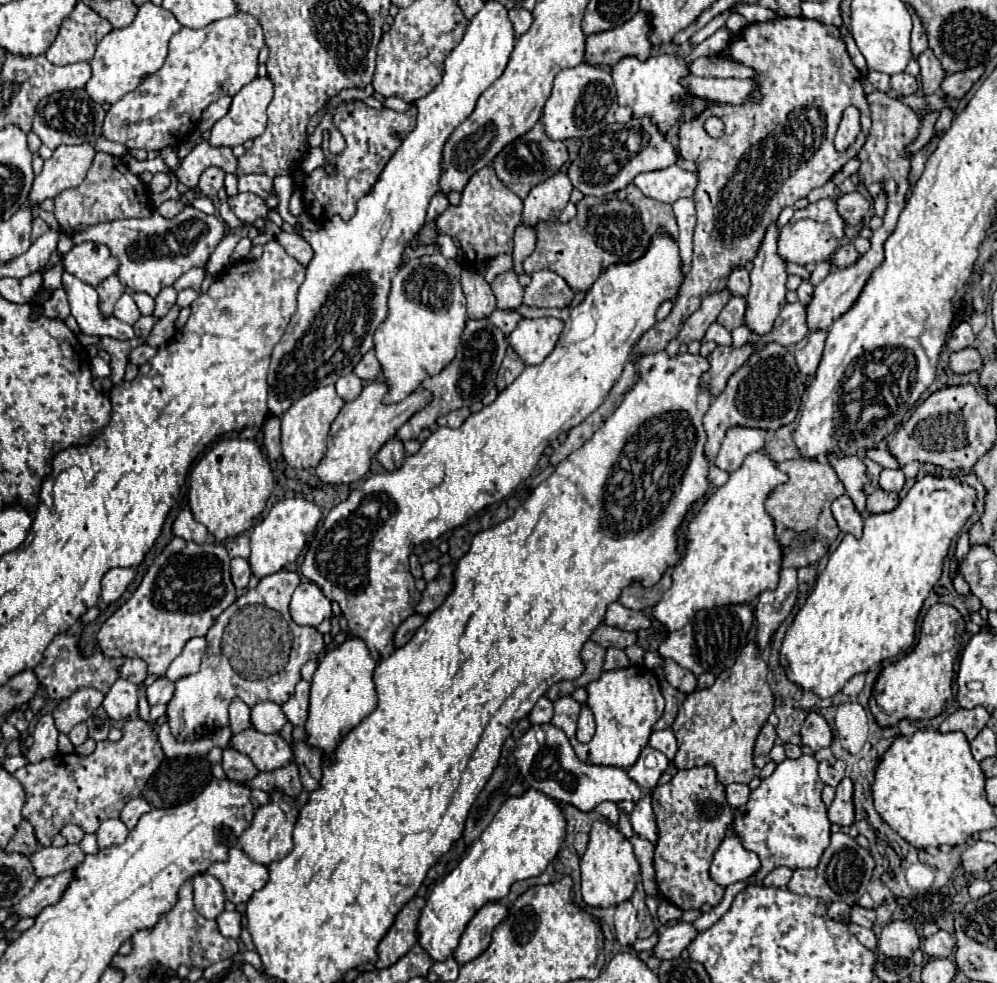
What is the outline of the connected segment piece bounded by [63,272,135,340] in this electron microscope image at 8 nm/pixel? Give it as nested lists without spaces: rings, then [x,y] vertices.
[[[63,272],[63,288],[67,292],[71,314],[75,316],[83,334],[111,336],[117,340],[129,340],[135,336],[133,326],[119,322],[115,316],[103,318],[97,308],[97,292],[93,286],[81,282],[69,272]]]

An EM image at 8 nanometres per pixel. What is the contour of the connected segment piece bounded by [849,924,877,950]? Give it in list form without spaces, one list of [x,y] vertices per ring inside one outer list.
[[[849,924],[849,930],[857,936],[857,940],[859,940],[865,948],[869,948],[869,950],[875,950],[875,948],[877,948],[877,938],[875,938],[875,934],[873,934],[871,928],[863,928],[863,926],[859,926],[859,924]]]

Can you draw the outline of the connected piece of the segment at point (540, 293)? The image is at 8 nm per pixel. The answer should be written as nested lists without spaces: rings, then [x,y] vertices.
[[[551,270],[531,274],[531,284],[525,288],[523,302],[531,308],[569,308],[573,290],[569,284]]]

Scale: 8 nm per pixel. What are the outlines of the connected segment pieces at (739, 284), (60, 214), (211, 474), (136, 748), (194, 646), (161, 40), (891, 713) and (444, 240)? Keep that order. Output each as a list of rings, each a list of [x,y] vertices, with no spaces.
[[[735,268],[729,276],[729,282],[727,282],[727,290],[731,296],[747,296],[751,284],[749,284],[749,272],[745,268]]]
[[[97,152],[83,184],[65,190],[55,198],[53,214],[59,220],[59,224],[71,234],[71,232],[83,232],[85,228],[101,222],[113,222],[121,218],[149,218],[153,214],[153,208],[149,204],[149,194],[141,178],[131,174],[121,158]]]
[[[229,438],[213,444],[193,466],[189,476],[189,506],[193,518],[201,522],[217,542],[249,530],[265,510],[265,502],[275,486],[271,466],[261,448],[251,440]]]
[[[141,718],[125,722],[121,732],[123,732],[123,738],[119,742],[109,742],[109,740],[97,742],[97,748],[89,756],[57,754],[53,758],[41,760],[37,764],[27,764],[27,766],[19,768],[17,772],[13,772],[13,778],[19,780],[23,790],[25,790],[23,818],[27,818],[33,824],[35,836],[37,836],[41,846],[49,846],[53,836],[59,834],[59,830],[69,822],[76,822],[85,833],[95,833],[99,828],[99,822],[103,822],[105,818],[117,818],[121,808],[129,800],[133,800],[141,794],[149,776],[165,760],[165,754],[161,750],[159,740],[157,740],[157,732],[147,722],[143,722]]]
[[[191,638],[191,642],[185,644],[183,652],[171,662],[165,676],[175,682],[183,676],[189,676],[189,674],[197,672],[199,666],[201,666],[203,654],[205,654],[205,638]]]
[[[145,2],[143,6],[139,6],[135,20],[127,28],[111,30],[99,42],[97,52],[91,60],[93,76],[85,86],[87,94],[97,104],[105,104],[105,102],[113,104],[113,102],[121,100],[121,96],[135,90],[145,76],[155,74],[155,70],[159,70],[163,66],[163,62],[167,58],[167,44],[169,44],[171,36],[177,34],[179,30],[181,30],[181,26],[169,10],[155,6],[153,2]]]
[[[935,604],[923,618],[919,642],[901,660],[883,668],[875,682],[869,710],[881,726],[897,724],[903,718],[923,720],[939,716],[953,702],[953,664],[961,650],[965,620],[957,608],[949,604]]]
[[[439,235],[436,244],[439,246],[441,254],[446,259],[455,259],[458,255],[458,249],[456,248],[452,238],[447,235]]]

